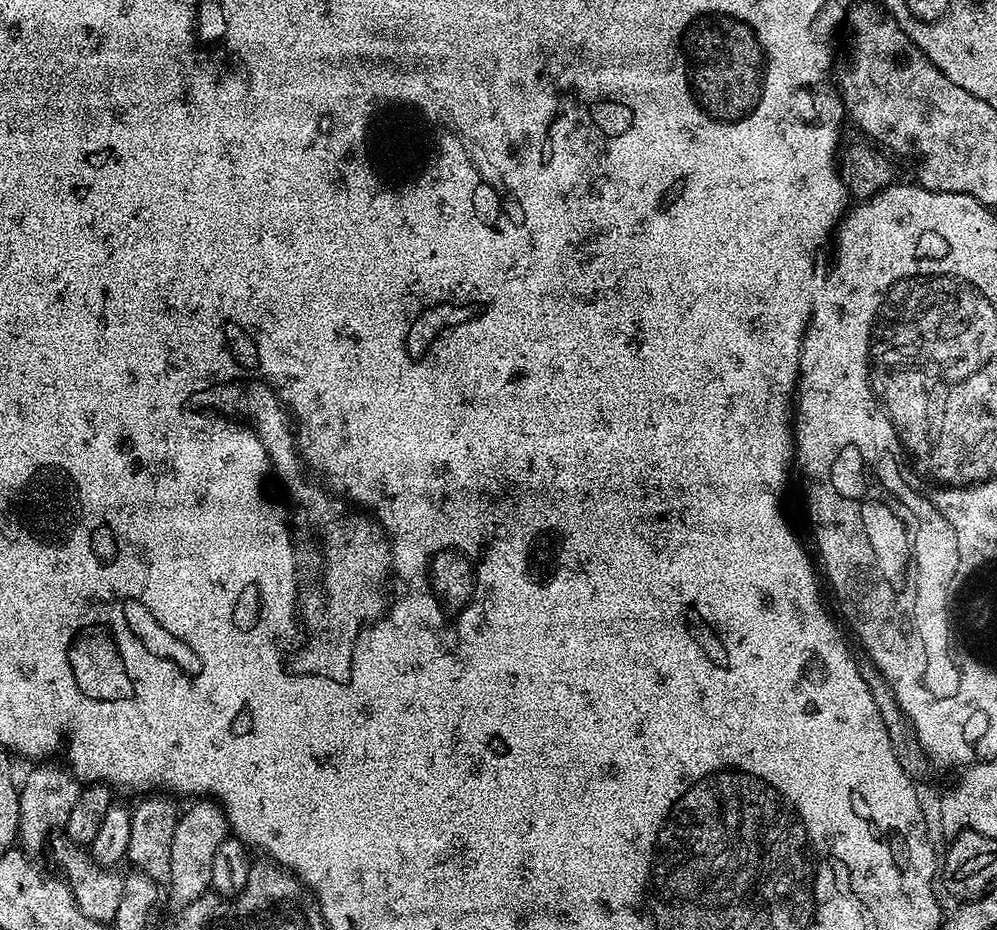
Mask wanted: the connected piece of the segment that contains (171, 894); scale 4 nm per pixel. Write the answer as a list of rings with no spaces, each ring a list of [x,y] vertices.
[[[196,798],[187,809],[183,809],[179,822],[174,826],[174,838],[170,842],[170,878],[166,881],[168,888],[168,900],[182,910],[190,902],[194,902],[200,896],[205,895],[212,888],[212,871],[214,870],[214,854],[223,840],[229,839],[230,829],[224,809],[211,798]]]

